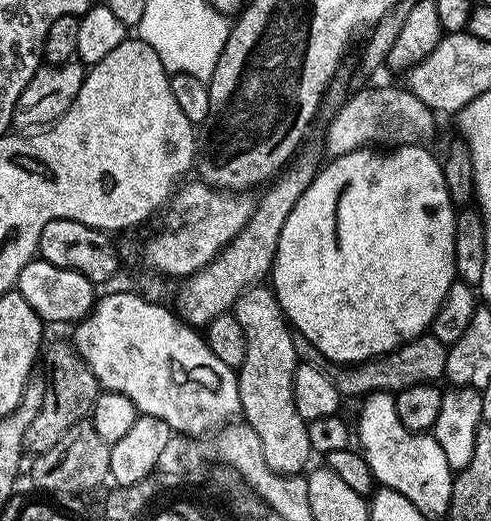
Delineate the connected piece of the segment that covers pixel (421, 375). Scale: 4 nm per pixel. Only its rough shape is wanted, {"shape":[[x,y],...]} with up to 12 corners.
{"shape":[[422,335],[355,365],[319,367],[342,398],[445,377],[448,348]]}

